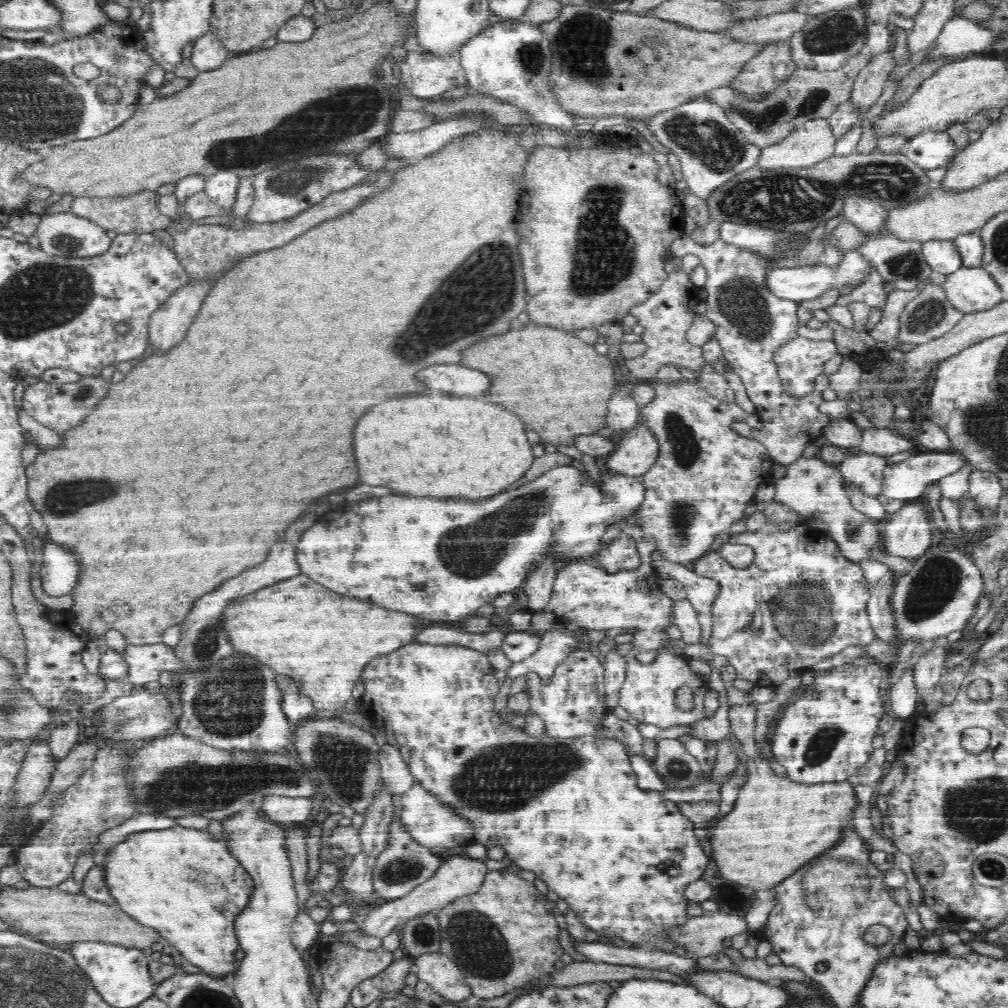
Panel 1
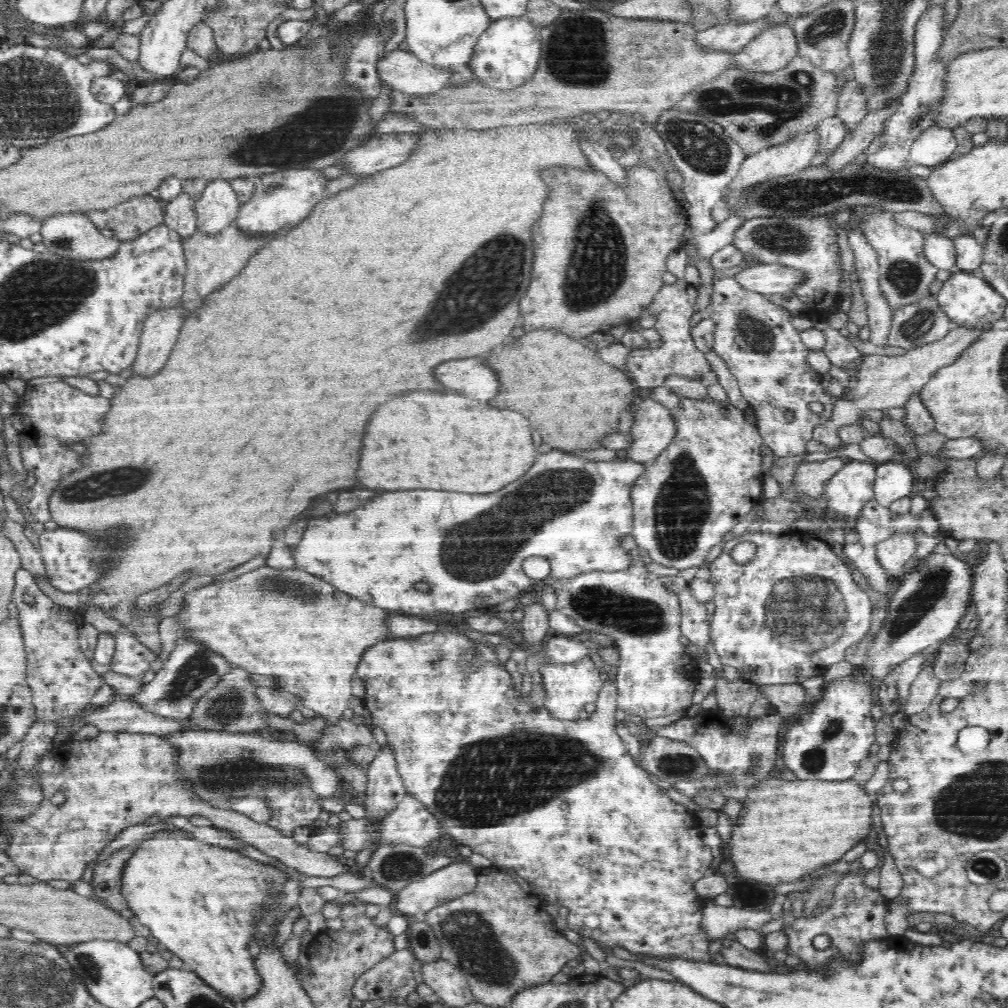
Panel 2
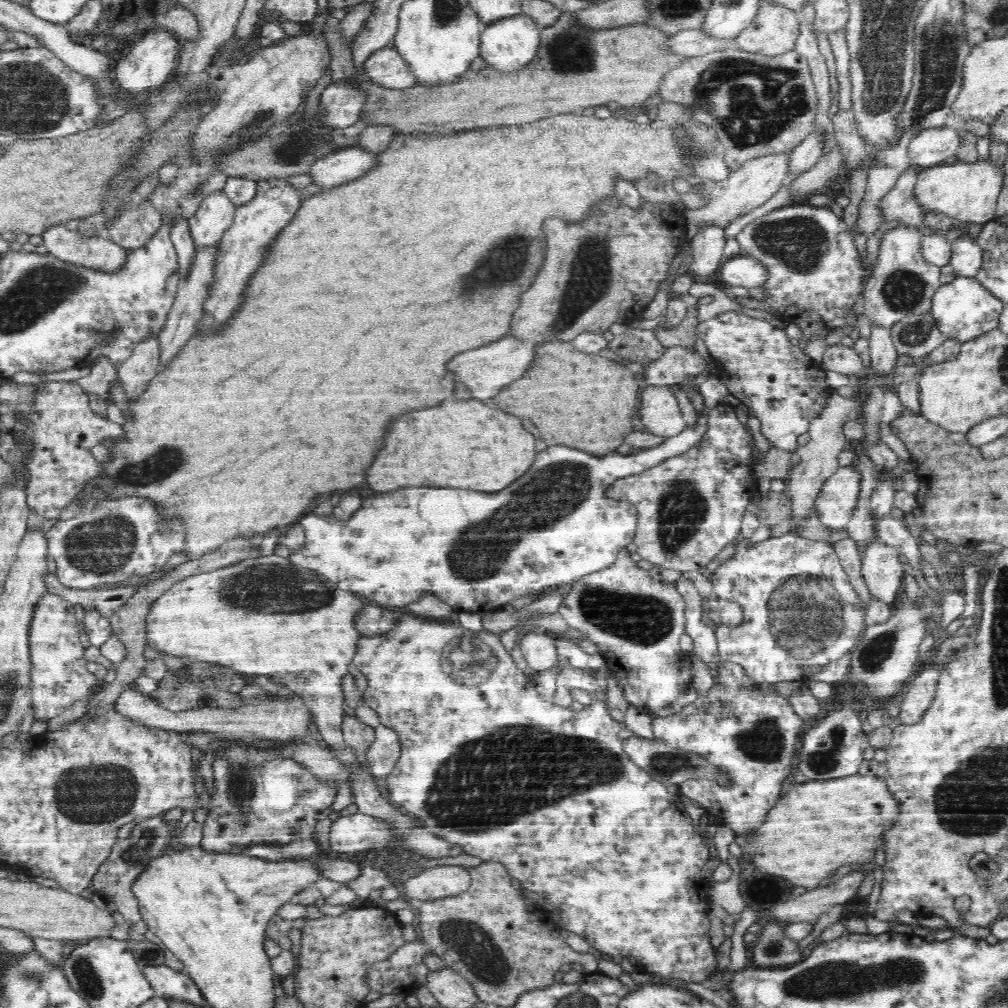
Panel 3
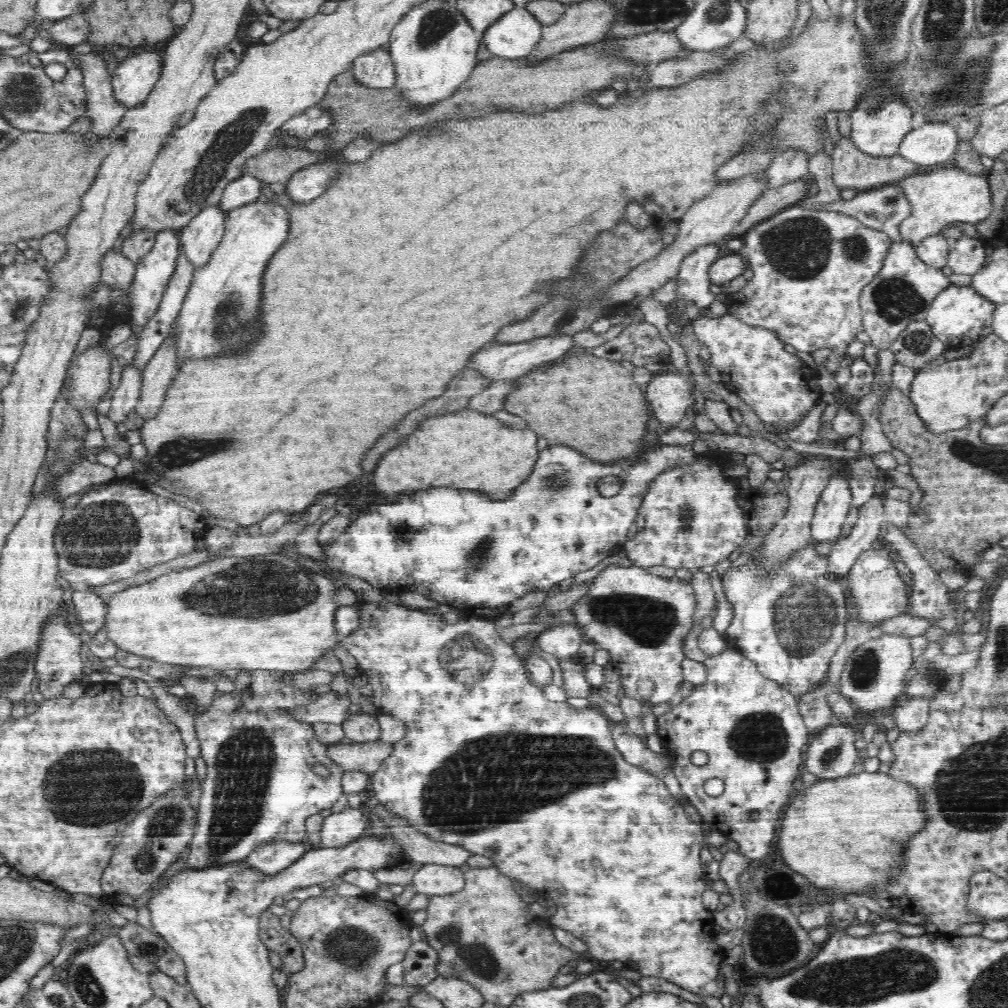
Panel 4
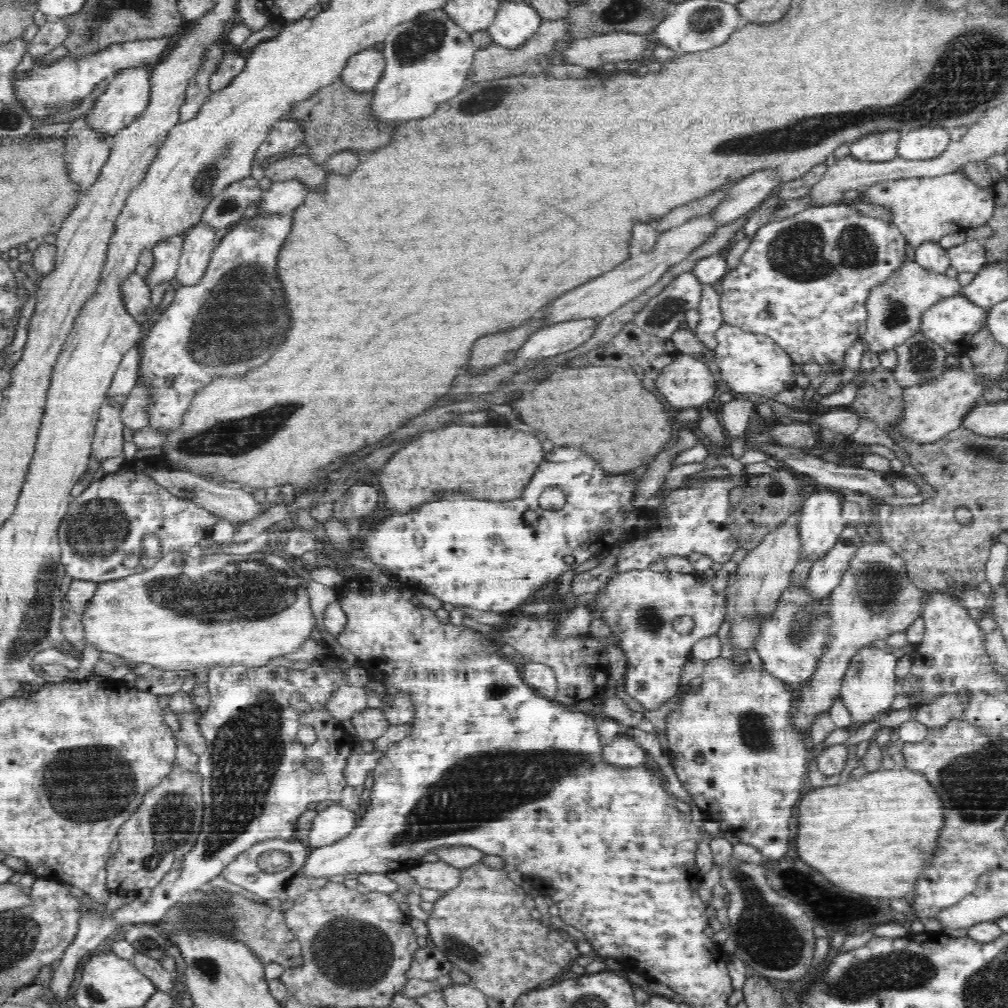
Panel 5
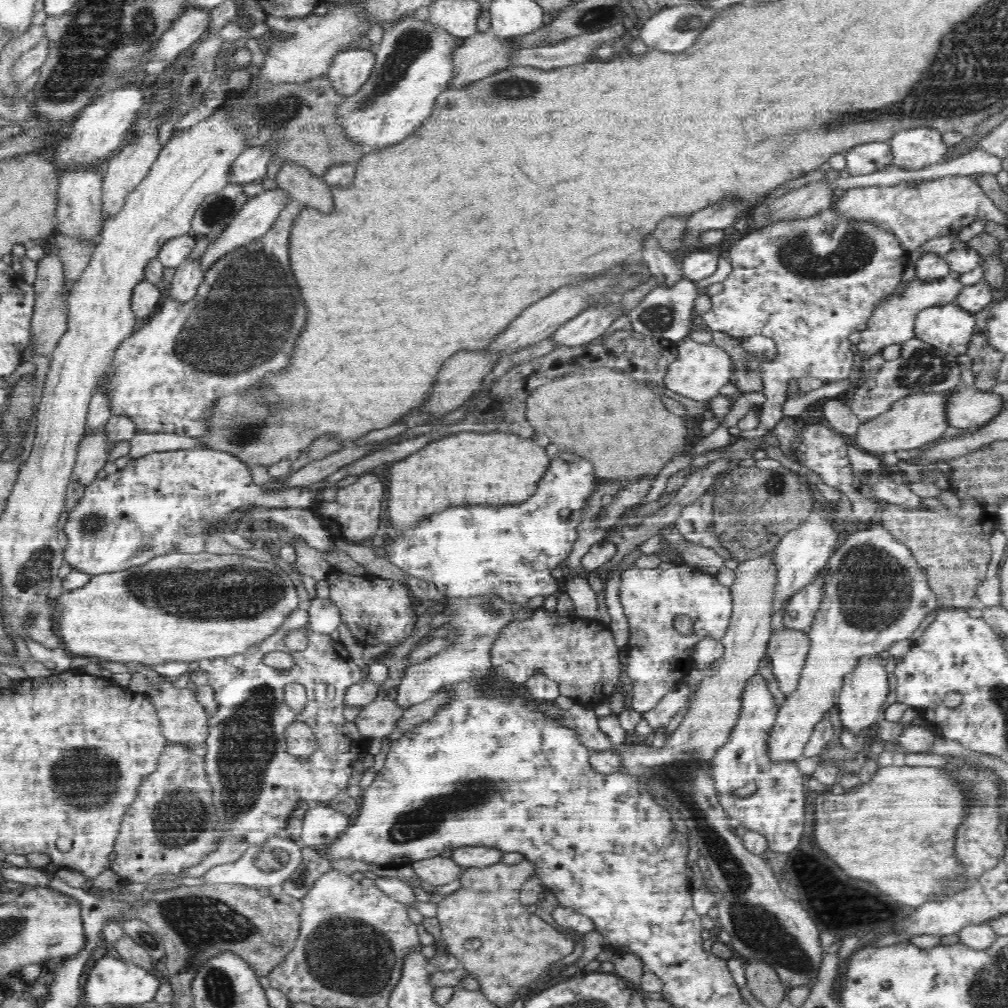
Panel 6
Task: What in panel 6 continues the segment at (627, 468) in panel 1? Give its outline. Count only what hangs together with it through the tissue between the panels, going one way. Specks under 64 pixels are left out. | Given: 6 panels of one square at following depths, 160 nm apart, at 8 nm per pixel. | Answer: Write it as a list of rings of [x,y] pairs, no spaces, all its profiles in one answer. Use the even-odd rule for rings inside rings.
[[[688,336],[682,338],[677,343],[677,359],[668,365],[666,376],[664,376],[664,386],[672,392],[677,392],[692,398],[692,400],[705,401],[718,396],[720,388],[733,379],[733,362],[727,348],[716,346],[714,342],[710,344],[700,344],[690,340]]]

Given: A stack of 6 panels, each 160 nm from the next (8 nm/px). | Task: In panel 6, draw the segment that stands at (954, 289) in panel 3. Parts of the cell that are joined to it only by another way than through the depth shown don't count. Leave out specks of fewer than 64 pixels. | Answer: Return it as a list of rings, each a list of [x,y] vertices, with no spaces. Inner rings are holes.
[[[950,303],[918,312],[914,333],[920,340],[957,357],[967,351],[975,326],[975,315]]]

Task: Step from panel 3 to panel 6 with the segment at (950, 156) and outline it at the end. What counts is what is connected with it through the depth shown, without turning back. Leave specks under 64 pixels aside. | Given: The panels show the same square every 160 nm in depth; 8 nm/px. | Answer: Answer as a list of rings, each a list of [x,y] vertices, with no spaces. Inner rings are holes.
[[[919,127],[898,132],[888,142],[893,165],[903,170],[922,170],[943,161],[948,147],[938,130]]]

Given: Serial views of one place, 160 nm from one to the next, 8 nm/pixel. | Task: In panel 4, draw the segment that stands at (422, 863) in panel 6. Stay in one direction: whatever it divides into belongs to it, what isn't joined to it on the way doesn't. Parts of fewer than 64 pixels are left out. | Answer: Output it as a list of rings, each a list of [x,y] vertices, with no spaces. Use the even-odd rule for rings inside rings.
[[[422,865],[413,876],[413,884],[416,892],[429,896],[460,892],[465,885],[464,867]]]

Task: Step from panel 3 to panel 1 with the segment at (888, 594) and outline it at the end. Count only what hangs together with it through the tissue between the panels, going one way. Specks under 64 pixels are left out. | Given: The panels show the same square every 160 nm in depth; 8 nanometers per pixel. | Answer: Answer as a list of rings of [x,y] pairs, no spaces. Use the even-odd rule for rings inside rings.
[[[922,502],[905,504],[881,524],[881,547],[888,555],[915,560],[932,544],[933,521]]]

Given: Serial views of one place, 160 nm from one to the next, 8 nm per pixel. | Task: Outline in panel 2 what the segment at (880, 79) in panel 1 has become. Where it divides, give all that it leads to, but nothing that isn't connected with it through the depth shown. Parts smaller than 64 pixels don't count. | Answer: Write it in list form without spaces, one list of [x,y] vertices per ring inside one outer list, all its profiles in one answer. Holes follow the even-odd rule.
[[[849,79],[842,86],[842,92],[839,94],[836,116],[843,120],[847,132],[852,132],[869,114],[868,100],[865,93],[861,91],[860,83]]]

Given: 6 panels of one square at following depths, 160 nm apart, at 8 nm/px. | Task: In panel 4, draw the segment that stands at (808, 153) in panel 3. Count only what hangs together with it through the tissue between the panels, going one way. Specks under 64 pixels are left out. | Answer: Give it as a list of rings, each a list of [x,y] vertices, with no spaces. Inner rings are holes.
[[[790,149],[779,153],[773,164],[766,170],[768,188],[788,184],[808,176],[810,172],[809,156],[806,152]]]

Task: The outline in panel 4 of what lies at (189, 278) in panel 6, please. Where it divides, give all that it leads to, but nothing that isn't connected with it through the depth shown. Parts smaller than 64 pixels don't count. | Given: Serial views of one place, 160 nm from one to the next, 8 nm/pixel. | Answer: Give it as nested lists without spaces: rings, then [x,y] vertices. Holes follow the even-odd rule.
[[[218,205],[203,208],[186,226],[178,230],[182,249],[196,267],[203,267],[218,248],[225,234],[227,214]]]

